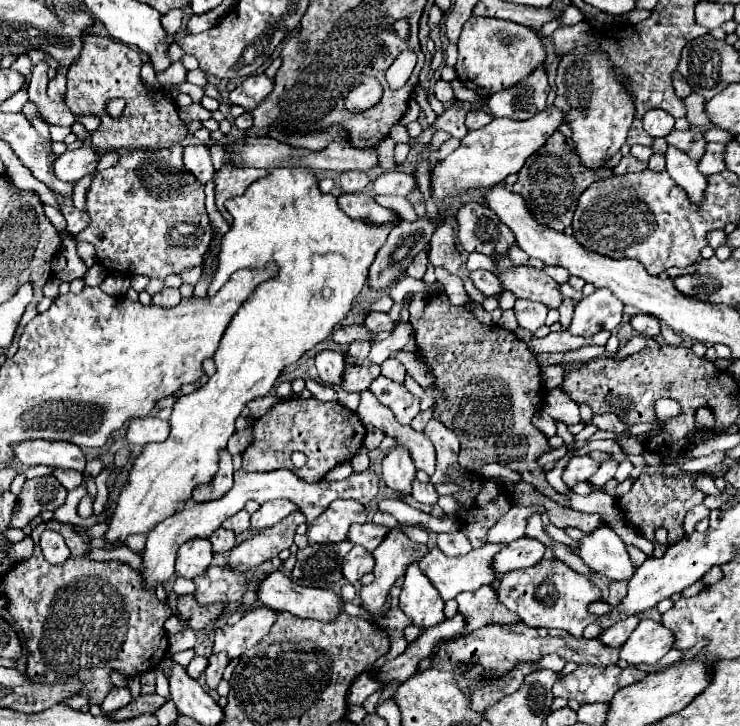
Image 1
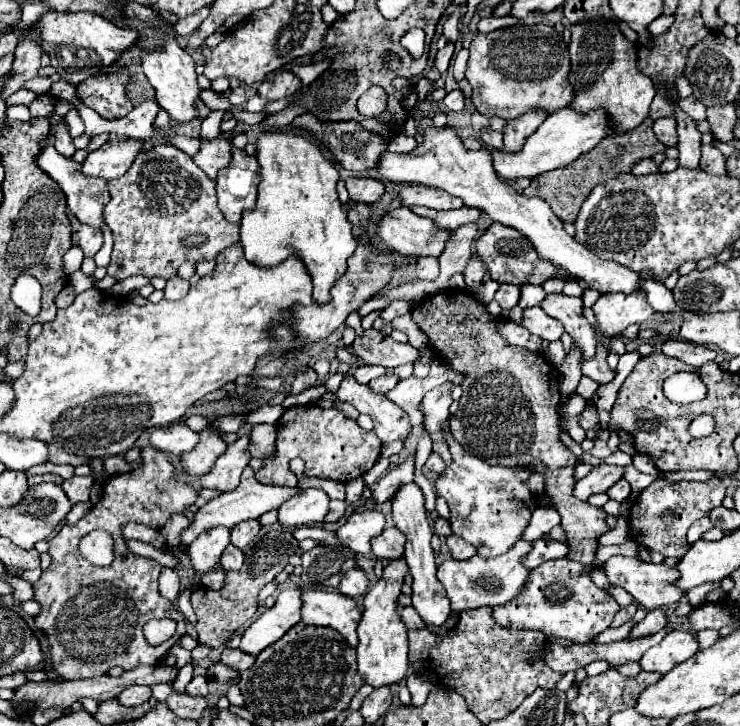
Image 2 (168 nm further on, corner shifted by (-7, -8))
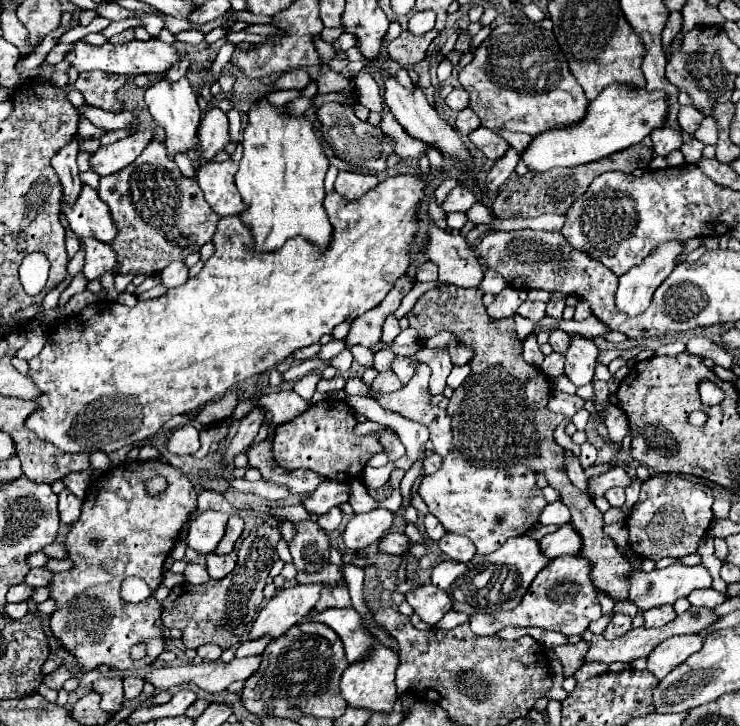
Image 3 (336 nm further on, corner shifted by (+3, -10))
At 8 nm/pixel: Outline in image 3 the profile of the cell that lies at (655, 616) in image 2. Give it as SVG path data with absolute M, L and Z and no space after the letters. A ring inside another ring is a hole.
M659 606L659 608L647 610L643 614L643 618L645 618L645 628L653 628L653 626L659 628L675 618L675 610L673 610L673 606Z

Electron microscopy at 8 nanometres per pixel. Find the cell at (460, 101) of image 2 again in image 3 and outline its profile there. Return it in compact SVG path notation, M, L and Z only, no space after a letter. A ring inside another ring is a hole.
M455 88L447 98L445 98L445 104L451 108L451 110L463 110L467 108L467 102L469 102L469 94L463 90L463 88Z

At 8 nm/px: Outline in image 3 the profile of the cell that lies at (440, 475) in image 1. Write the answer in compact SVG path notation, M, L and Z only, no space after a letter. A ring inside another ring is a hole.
M424 347L415 356L421 362L431 366L433 374L429 380L429 392L431 392L431 396L439 396L445 390L445 380L453 368L447 350L427 350Z

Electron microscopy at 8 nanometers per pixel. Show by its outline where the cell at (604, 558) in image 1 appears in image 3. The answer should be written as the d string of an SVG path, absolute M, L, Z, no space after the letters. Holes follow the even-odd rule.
M671 564L663 570L653 570L653 572L631 570L627 576L627 584L629 584L629 600L639 610L649 610L649 608L665 606L665 604L675 604L677 598L685 598L697 588L711 588L711 576L709 576L707 568L703 568L701 564L697 564L697 566Z

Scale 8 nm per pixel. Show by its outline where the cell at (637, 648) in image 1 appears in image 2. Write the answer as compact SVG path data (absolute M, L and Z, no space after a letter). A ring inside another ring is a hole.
M673 630L669 632L659 644L649 648L645 656L639 660L643 670L647 672L659 672L667 674L677 664L689 660L699 650L699 640L693 632L681 632Z

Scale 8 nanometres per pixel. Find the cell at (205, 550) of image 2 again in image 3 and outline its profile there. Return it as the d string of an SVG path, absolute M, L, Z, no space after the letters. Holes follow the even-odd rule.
M203 512L197 520L191 522L189 532L187 532L187 546L199 552L201 556L211 554L219 540L225 534L225 524L227 524L227 514L223 512Z

